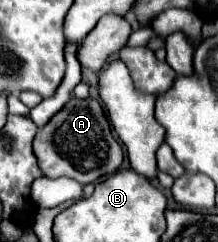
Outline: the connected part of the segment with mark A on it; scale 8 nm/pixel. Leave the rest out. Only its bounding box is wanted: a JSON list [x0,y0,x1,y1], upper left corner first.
[33,97,123,185]

